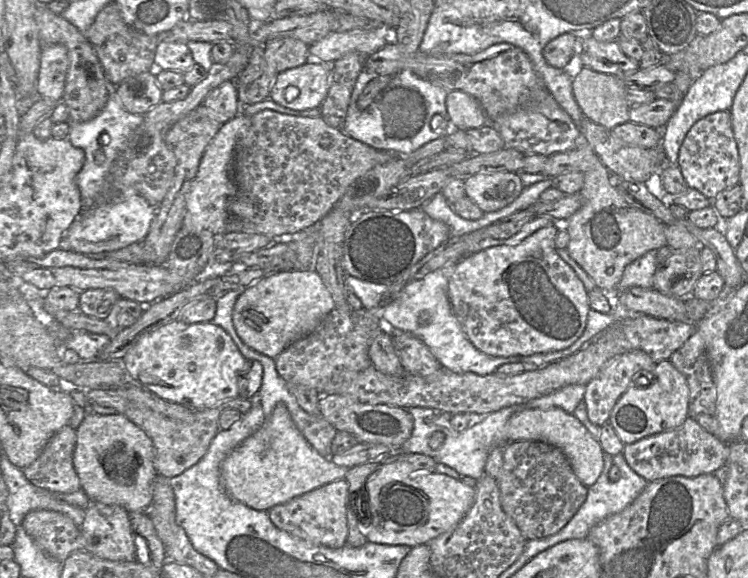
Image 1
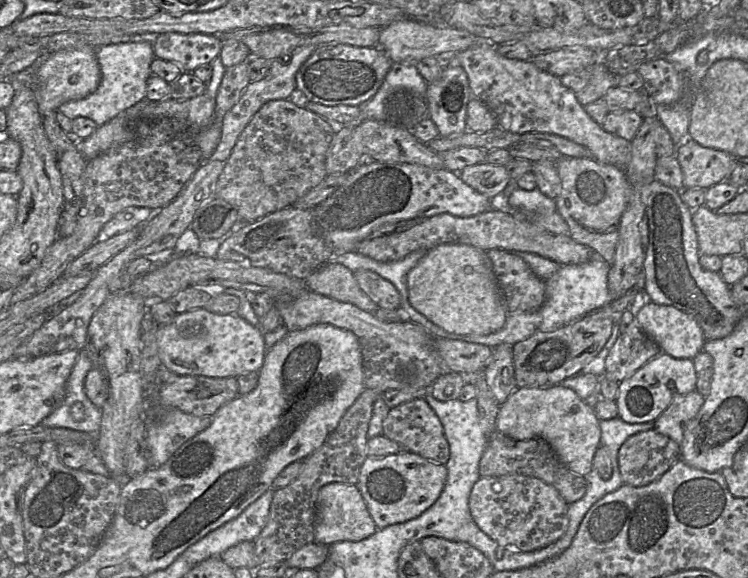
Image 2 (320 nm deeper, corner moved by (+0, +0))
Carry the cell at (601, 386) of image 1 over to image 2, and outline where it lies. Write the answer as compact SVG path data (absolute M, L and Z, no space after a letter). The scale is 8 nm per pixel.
M635 322L620 333L610 349L604 374L620 383L661 352L659 345Z

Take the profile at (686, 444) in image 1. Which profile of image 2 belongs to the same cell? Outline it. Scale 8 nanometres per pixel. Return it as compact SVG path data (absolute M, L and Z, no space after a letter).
M696 390L675 394L670 405L655 420L653 429L680 444L687 424L696 416L704 400L705 397Z

